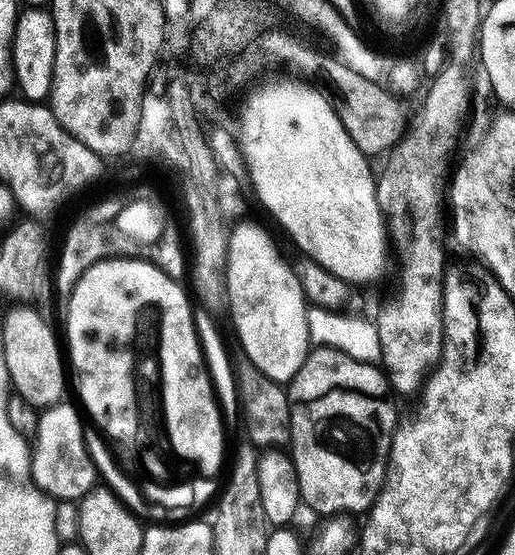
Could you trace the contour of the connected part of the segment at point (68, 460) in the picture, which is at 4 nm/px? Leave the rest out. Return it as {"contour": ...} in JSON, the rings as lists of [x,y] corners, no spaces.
{"contour":[[[63,401],[55,407],[45,408],[38,416],[38,433],[32,445],[30,469],[38,488],[55,501],[77,501],[96,485],[94,462],[86,448],[86,431],[82,427],[83,416],[75,407],[69,401]]]}

